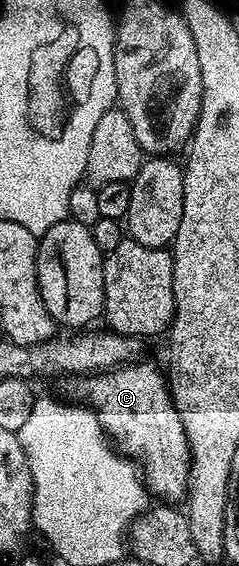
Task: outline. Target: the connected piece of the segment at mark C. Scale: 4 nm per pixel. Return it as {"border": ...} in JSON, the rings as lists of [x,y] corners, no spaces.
{"border":[[[144,362],[127,363],[125,367],[94,375],[65,378],[63,398],[83,401],[96,412],[100,428],[110,437],[115,450],[138,461],[142,478],[149,492],[160,498],[157,500],[180,501],[185,498],[190,474],[188,438],[172,403],[165,372]]]}

